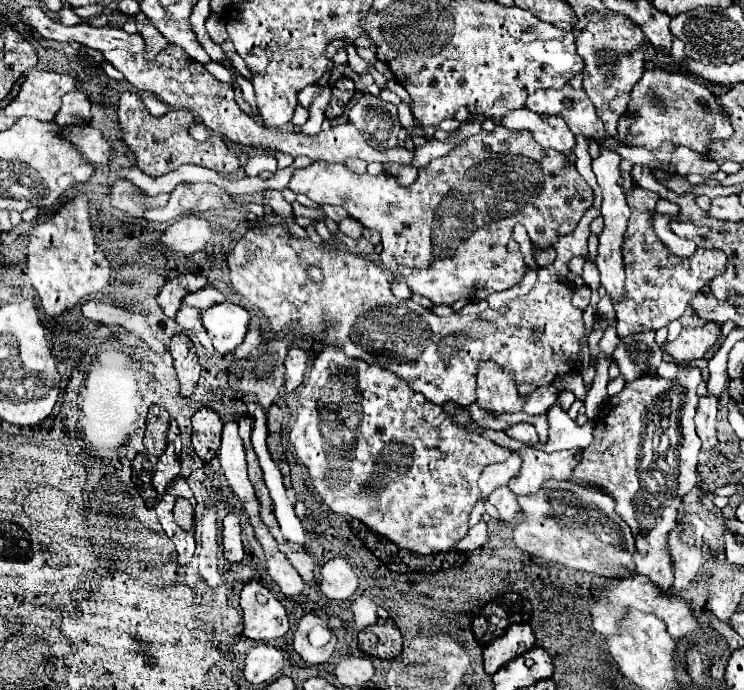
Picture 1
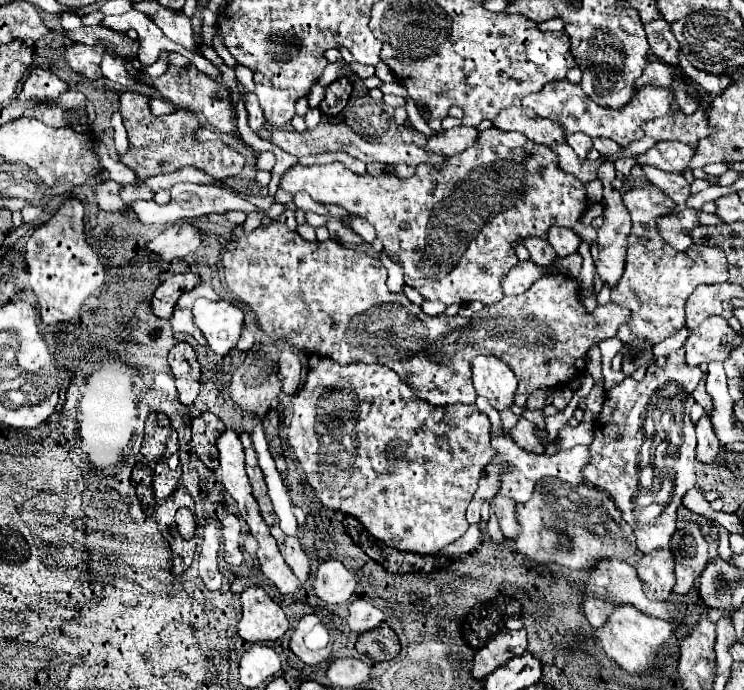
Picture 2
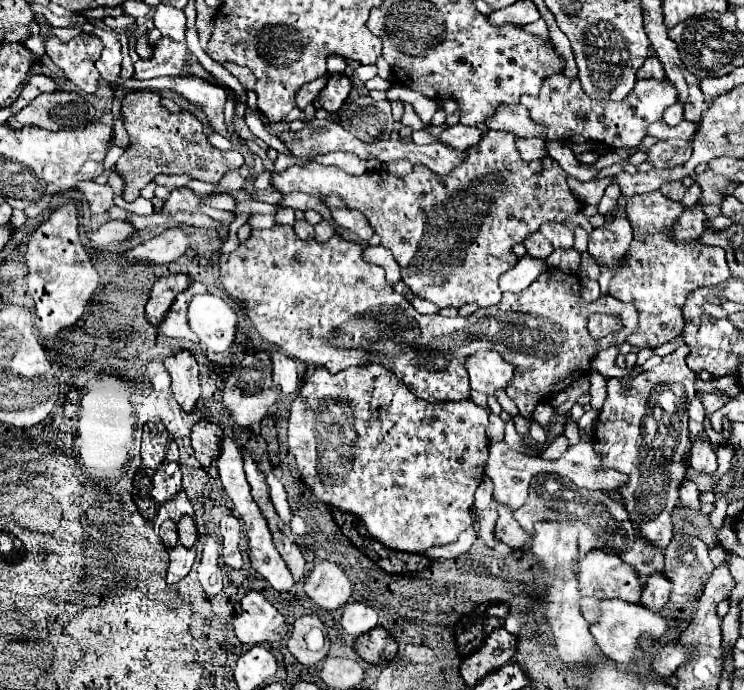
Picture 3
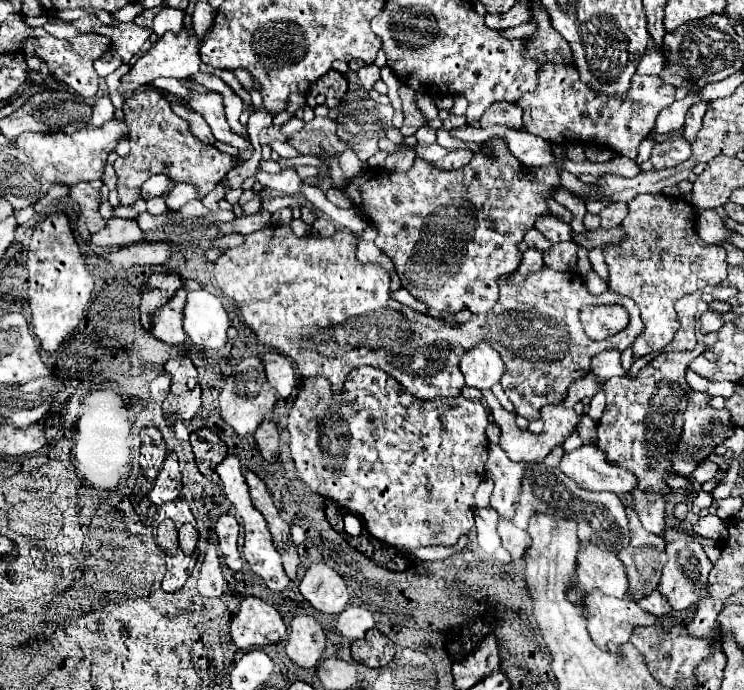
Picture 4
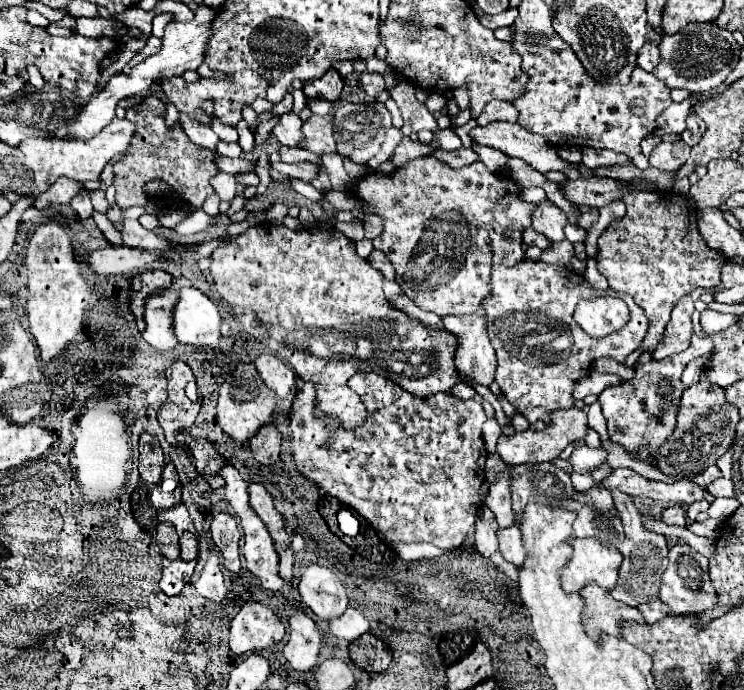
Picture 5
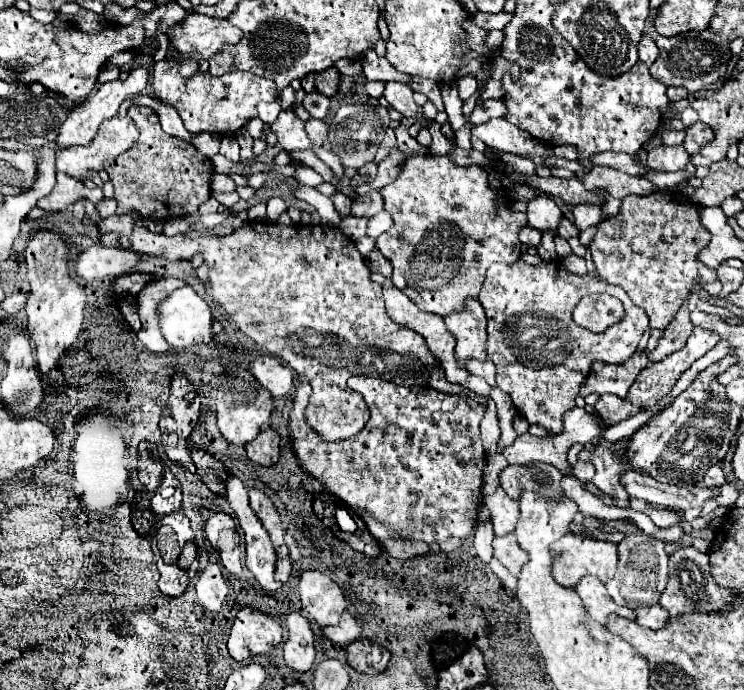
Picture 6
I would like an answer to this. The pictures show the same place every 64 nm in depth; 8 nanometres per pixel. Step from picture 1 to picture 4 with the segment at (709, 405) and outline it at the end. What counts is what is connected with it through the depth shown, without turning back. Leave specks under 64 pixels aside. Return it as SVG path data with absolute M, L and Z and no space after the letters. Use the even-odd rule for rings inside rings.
M704 460L704 462L694 470L692 478L694 478L698 484L704 484L704 482L712 480L712 478L716 476L716 472L718 472L718 466L716 466L714 462L710 462L710 460Z

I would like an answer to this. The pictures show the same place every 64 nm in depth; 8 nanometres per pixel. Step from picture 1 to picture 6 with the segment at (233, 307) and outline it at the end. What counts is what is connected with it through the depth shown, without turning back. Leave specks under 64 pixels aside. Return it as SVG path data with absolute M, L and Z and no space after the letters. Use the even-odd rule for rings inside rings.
M190 286L174 290L174 296L166 296L166 300L158 304L158 326L170 348L186 348L202 342L208 344L212 340L212 312L206 300L202 300Z

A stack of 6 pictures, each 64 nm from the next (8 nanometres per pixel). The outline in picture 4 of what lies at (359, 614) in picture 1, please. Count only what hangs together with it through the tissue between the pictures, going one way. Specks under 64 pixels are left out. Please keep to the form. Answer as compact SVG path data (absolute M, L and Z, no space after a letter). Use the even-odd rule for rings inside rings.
M348 606L342 614L338 614L336 630L348 640L362 638L370 628L374 628L374 614L360 606Z

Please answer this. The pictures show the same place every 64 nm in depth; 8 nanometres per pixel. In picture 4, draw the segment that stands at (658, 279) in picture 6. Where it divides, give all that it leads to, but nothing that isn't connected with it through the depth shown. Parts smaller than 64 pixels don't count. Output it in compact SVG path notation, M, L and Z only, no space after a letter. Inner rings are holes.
M662 192L636 196L634 200L628 202L628 216L622 220L620 226L626 232L626 240L622 240L618 245L609 243L602 249L606 268L610 274L608 286L612 292L616 292L620 296L628 296L638 304L638 308L642 312L642 320L646 324L646 330L638 336L632 350L636 356L644 356L648 352L660 352L672 340L674 332L678 330L676 310L674 310L674 304L678 298L682 298L684 294L690 294L698 288L706 288L706 286L714 288L726 278L726 270L728 270L726 250L722 246L708 246L698 238L696 214L684 196L674 198L674 196L666 196Z

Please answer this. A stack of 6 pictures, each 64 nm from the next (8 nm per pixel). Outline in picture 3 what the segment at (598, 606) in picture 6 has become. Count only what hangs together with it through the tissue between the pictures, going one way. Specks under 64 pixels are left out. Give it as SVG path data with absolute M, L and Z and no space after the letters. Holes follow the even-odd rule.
M602 600L600 602L600 618L596 624L590 626L590 632L596 640L596 644L600 646L600 650L616 663L626 664L630 666L636 660L636 654L632 650L640 650L638 640L642 634L652 634L654 640L660 640L668 630L668 622L656 614L650 612L646 608L642 608L640 604L630 604L624 600Z

